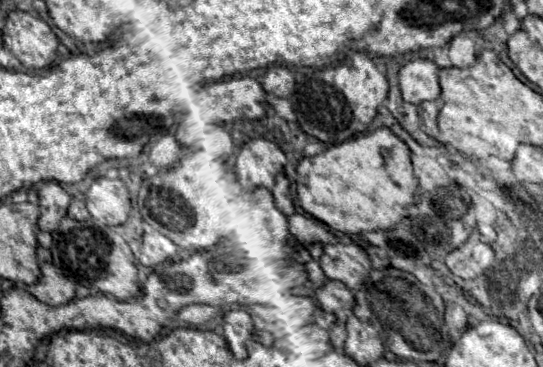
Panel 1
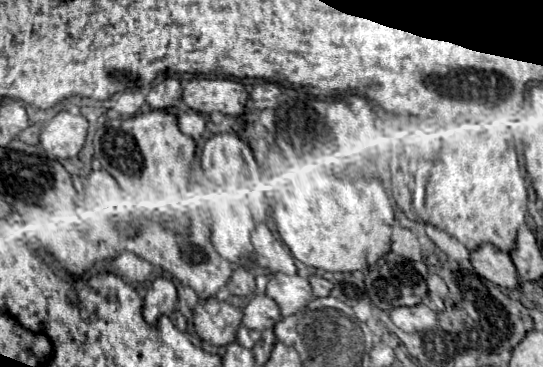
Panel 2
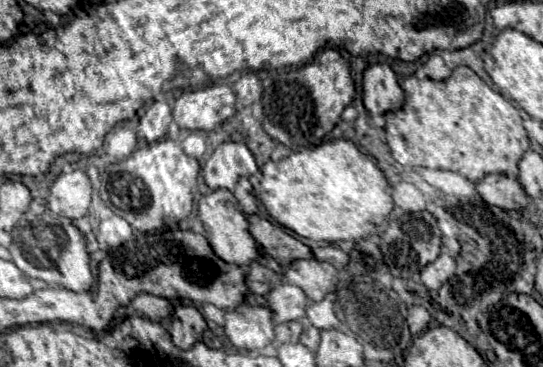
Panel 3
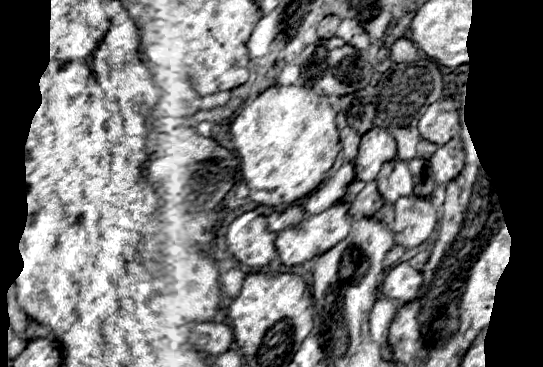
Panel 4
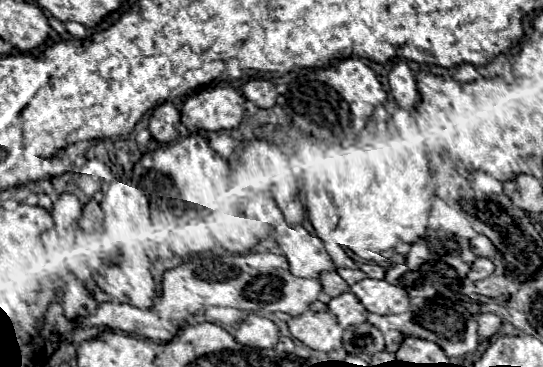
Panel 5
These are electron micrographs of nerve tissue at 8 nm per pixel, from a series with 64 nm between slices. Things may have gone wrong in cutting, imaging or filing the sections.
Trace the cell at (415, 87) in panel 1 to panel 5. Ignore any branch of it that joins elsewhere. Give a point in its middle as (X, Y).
(404, 87)

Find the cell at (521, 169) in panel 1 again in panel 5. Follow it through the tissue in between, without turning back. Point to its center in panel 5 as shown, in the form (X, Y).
(526, 193)

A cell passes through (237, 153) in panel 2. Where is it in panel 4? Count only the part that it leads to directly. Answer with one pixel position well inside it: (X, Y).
(248, 236)

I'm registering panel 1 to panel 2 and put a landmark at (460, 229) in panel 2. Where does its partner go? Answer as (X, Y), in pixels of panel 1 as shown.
(486, 142)

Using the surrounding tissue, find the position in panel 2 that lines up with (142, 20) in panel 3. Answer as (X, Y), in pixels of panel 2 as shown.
(177, 4)

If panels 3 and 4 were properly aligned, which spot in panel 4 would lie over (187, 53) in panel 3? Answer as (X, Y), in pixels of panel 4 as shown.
(143, 325)

